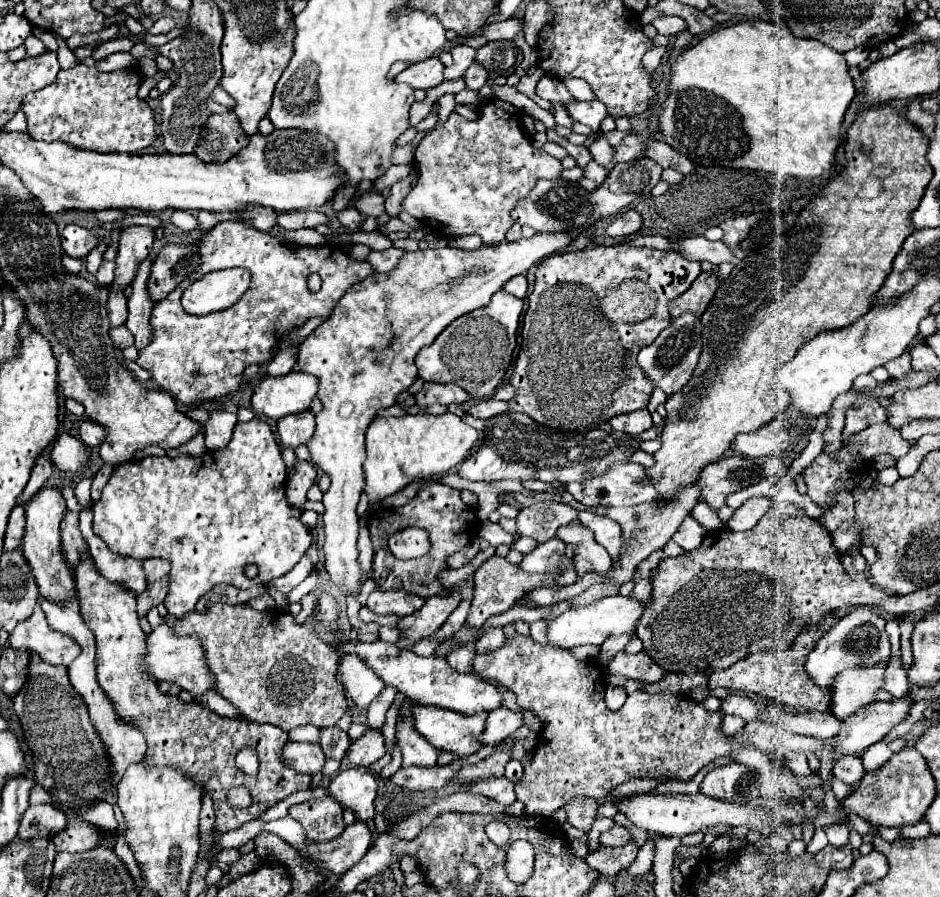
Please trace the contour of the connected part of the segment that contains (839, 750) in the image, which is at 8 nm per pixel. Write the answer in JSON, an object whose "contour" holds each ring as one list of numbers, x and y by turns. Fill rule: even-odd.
{"contour":[[899,698,893,702,875,702,871,710,863,710,863,714,855,714,855,718,847,718,841,726,841,732,835,736,833,752,835,754,851,754,859,756,869,744,879,742,889,730,905,720,909,712,909,698]]}

